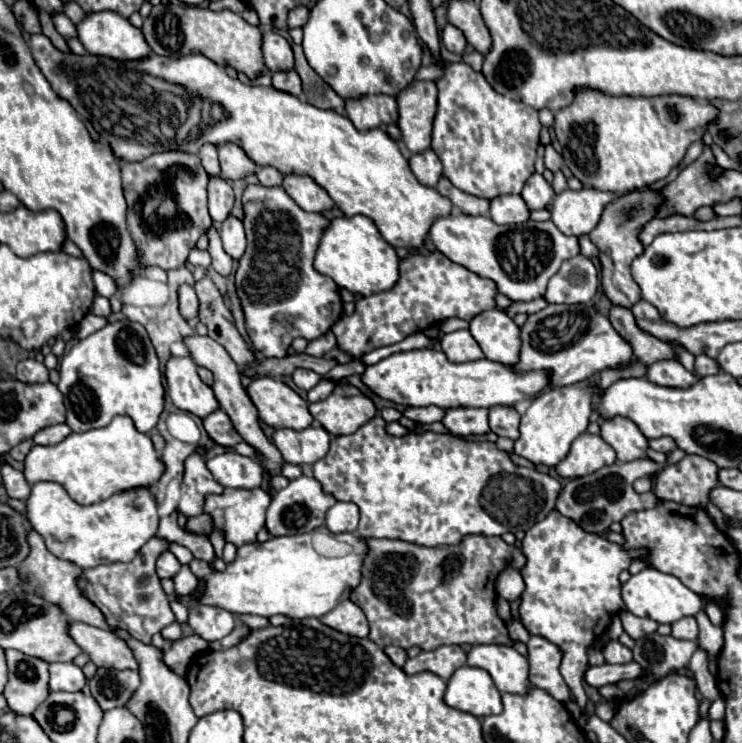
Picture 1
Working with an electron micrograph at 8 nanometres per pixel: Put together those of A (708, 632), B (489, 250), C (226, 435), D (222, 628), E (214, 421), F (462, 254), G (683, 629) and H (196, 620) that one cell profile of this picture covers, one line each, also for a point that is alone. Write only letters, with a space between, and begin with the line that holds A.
A
B F
C E
D H
G

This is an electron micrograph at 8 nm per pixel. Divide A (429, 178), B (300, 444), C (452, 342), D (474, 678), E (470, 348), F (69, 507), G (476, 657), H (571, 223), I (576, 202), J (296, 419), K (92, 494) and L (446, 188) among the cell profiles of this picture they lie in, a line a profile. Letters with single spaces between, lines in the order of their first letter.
A
B
C E
D
F
G
H I
J
K
L

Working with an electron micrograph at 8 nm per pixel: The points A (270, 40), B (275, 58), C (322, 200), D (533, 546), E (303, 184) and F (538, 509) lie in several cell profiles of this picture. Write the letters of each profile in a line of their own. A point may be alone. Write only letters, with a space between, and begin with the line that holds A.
A B
C E
D
F

